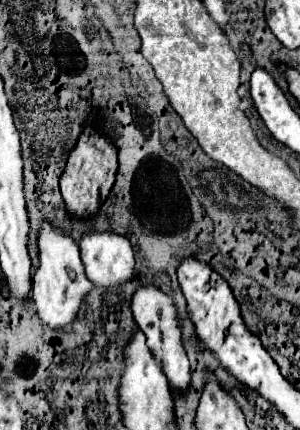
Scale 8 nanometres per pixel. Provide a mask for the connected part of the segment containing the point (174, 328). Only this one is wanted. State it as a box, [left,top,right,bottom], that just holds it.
[130,284,190,390]

